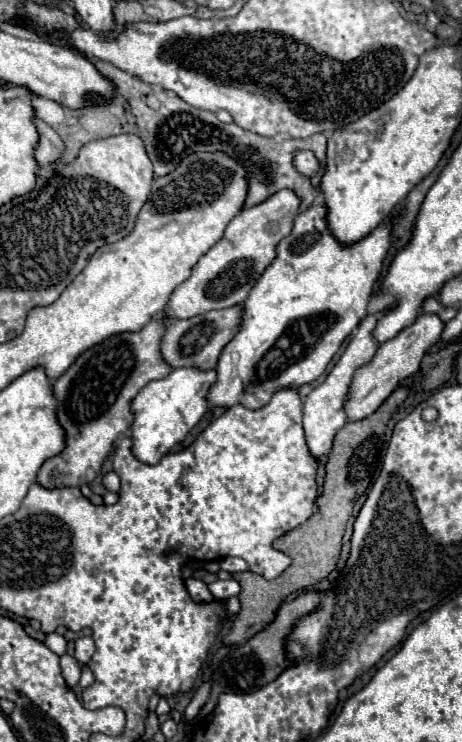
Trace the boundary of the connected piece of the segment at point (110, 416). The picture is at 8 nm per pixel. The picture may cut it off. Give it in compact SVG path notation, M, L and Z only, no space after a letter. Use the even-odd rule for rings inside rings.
M160 318L148 322L140 332L124 332L90 348L52 382L58 402L56 418L64 430L66 446L58 456L48 458L38 470L36 482L44 488L70 488L90 484L110 454L114 442L128 434L132 424L130 404L136 394L152 380L170 374L172 368L160 356L160 338L164 324Z

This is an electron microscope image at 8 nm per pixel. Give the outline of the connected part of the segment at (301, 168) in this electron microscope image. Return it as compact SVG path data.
M296 150L292 164L302 176L308 176L308 178L318 172L318 160L310 150Z

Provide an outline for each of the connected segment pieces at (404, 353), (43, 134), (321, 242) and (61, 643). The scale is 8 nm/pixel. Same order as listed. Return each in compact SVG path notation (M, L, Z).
M420 314L416 324L404 328L396 338L384 342L376 350L374 358L368 364L358 368L354 378L352 378L352 384L350 384L350 390L348 390L348 396L346 396L346 404L344 404L344 412L346 412L348 422L364 420L372 412L376 412L378 406L394 392L394 388L400 384L400 380L416 374L420 370L422 356L426 354L426 350L430 346L436 344L442 328L444 328L444 324L436 314Z
M34 116L34 124L36 124L36 130L40 134L40 140L38 140L38 146L34 150L34 156L36 156L40 166L48 166L48 164L56 162L62 156L64 144L62 144L60 136L46 122L42 122L38 116Z
M308 206L306 212L298 214L296 220L294 220L294 226L292 226L292 232L290 236L282 238L276 246L276 258L272 260L272 264L262 272L262 276L258 278L258 282L254 284L254 288L250 290L248 298L244 300L244 310L242 310L242 324L240 324L240 330L238 334L224 346L220 358L218 358L218 364L216 364L216 382L210 386L208 394L206 394L206 400L212 404L212 406L218 406L218 408L230 408L230 406L236 406L236 404L242 404L244 408L248 410L258 410L262 408L264 404L270 402L272 394L278 392L278 388L298 388L302 384L308 384L312 380L316 380L328 366L328 362L332 360L332 356L338 352L338 348L342 346L344 338L350 336L350 332L360 324L360 320L366 316L366 304L370 302L370 296L372 296L372 290L374 290L374 284L382 272L382 262L386 258L386 252L392 244L392 222L388 220L386 224L378 226L372 234L368 234L364 240L352 244L352 246L342 246L334 240L334 236L330 234L328 226L326 226L326 220L324 220L326 212L324 212L324 206Z
M56 632L47 635L44 643L50 648L50 650L59 656L66 653L67 641L62 635L59 635Z

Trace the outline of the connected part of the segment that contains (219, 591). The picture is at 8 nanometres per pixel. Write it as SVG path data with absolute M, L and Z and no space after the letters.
M216 580L210 582L208 588L216 600L228 600L232 596L238 596L240 592L240 584L236 580Z

